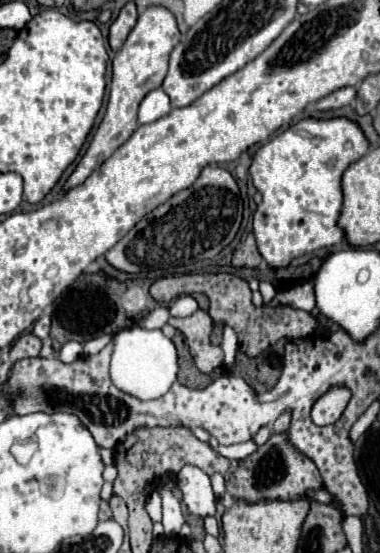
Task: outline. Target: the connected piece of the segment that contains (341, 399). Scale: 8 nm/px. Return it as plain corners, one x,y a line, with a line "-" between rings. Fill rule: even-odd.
335,386
335,388
331,388
327,394
323,394
323,396
315,402
315,406
313,406
313,410
311,410
313,422
315,422
317,426
335,424
335,422
341,418
343,410
345,410
345,406
347,406
347,402
349,402
349,398
351,398
351,392
349,392
345,386

